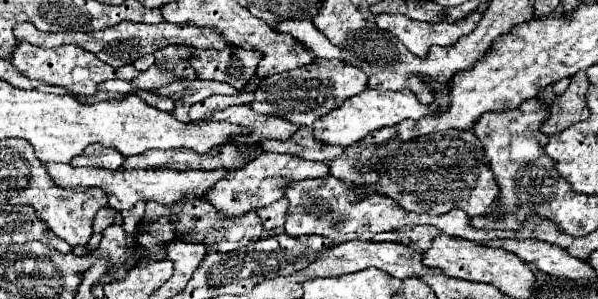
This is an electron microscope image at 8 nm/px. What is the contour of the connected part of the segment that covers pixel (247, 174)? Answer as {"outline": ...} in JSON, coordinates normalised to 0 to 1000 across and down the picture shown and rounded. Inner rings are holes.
{"outline":[[[435,508],[411,562],[381,575],[378,595],[371,595],[351,642],[344,642],[338,662],[361,696],[365,716],[371,716],[378,736],[398,729],[408,709],[418,709],[431,689],[448,689],[472,662],[475,622],[485,602],[508,602],[508,595],[535,595],[548,582],[545,542],[518,542],[488,515],[458,515],[458,508]]]}

